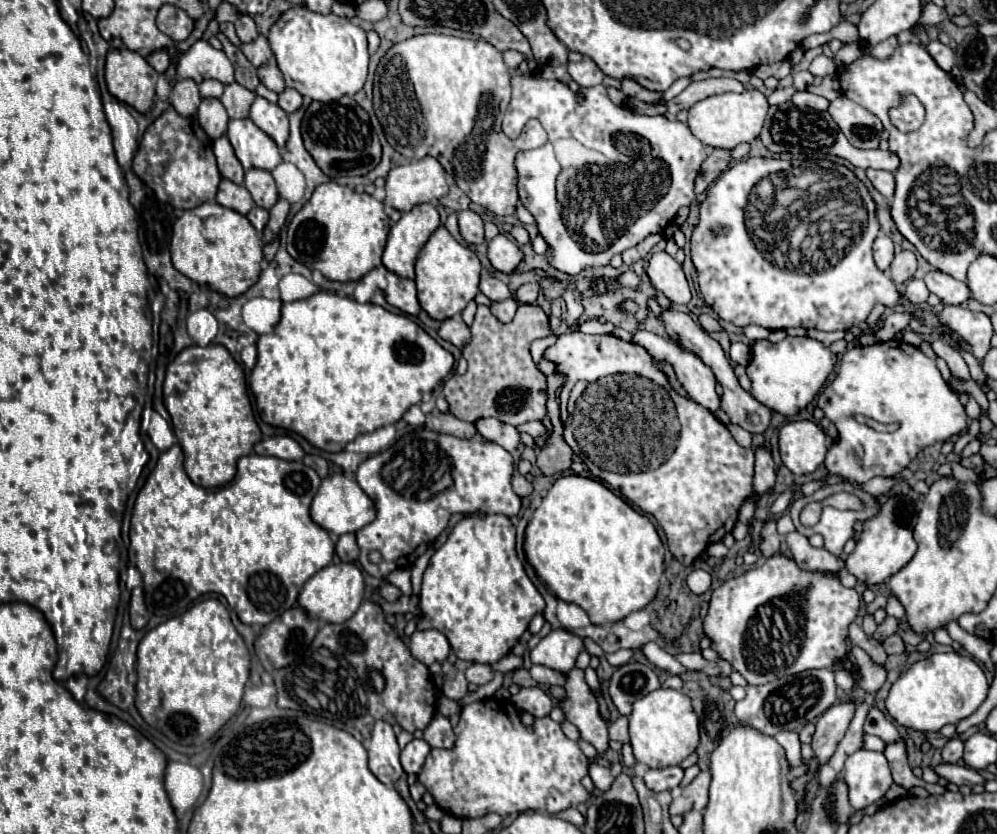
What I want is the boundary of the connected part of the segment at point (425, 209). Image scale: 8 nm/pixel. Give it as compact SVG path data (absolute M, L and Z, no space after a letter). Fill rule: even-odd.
M417 204L409 212L403 212L401 220L389 230L387 246L383 252L383 266L401 278L415 278L415 258L429 236L439 228L439 224L439 212L433 204Z

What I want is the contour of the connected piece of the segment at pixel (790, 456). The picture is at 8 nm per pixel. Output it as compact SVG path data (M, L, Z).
M793 420L779 432L783 464L797 476L815 472L827 454L827 436L811 420Z

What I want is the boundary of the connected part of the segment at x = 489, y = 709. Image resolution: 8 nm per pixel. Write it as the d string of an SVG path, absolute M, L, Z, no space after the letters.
M485 698L461 710L461 720L455 726L455 734L457 742L453 750L433 748L429 752L419 780L435 796L437 806L457 818L481 818L489 812L507 816L515 812L521 814L525 810L557 814L569 806L583 804L591 798L591 794L581 784L581 778L587 774L589 768L585 754L581 752L579 744L569 740L563 734L561 726L549 716L537 718L533 726L527 726L521 722L519 710L513 706L511 700Z

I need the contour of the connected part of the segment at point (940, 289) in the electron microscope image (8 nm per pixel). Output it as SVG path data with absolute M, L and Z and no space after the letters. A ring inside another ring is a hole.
M931 270L925 274L925 284L927 288L937 294L943 302L949 302L949 304L963 304L971 298L971 292L969 292L969 286L965 282L959 282L939 270Z

